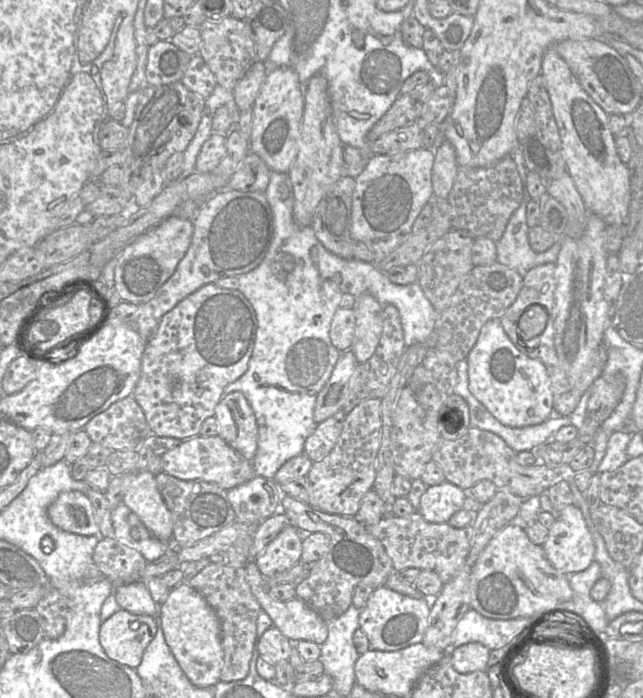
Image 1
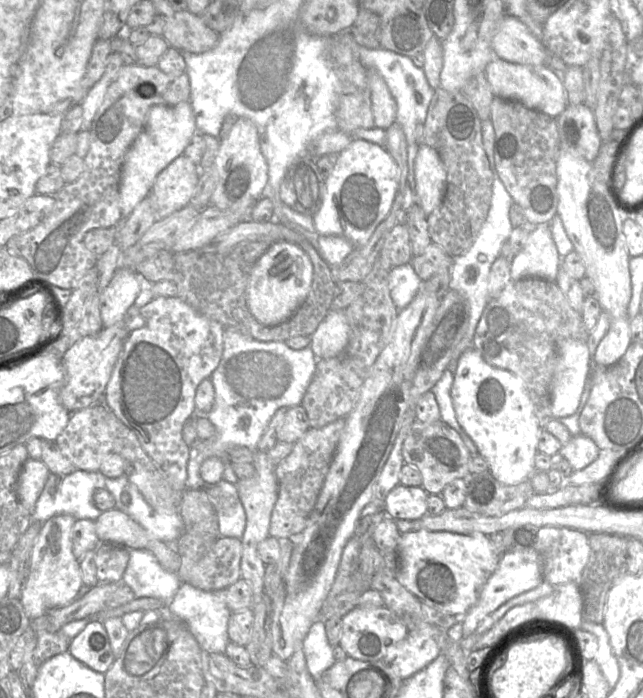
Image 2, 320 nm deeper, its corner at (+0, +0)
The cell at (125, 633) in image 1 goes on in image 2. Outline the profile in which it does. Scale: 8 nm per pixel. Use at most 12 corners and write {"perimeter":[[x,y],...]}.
{"perimeter":[[97,619],[70,641],[68,652],[99,673],[116,659]]}

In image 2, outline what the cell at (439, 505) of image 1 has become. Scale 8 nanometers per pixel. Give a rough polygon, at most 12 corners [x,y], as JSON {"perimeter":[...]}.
{"perimeter":[[397,485],[384,501],[394,520],[427,514],[429,494]]}

